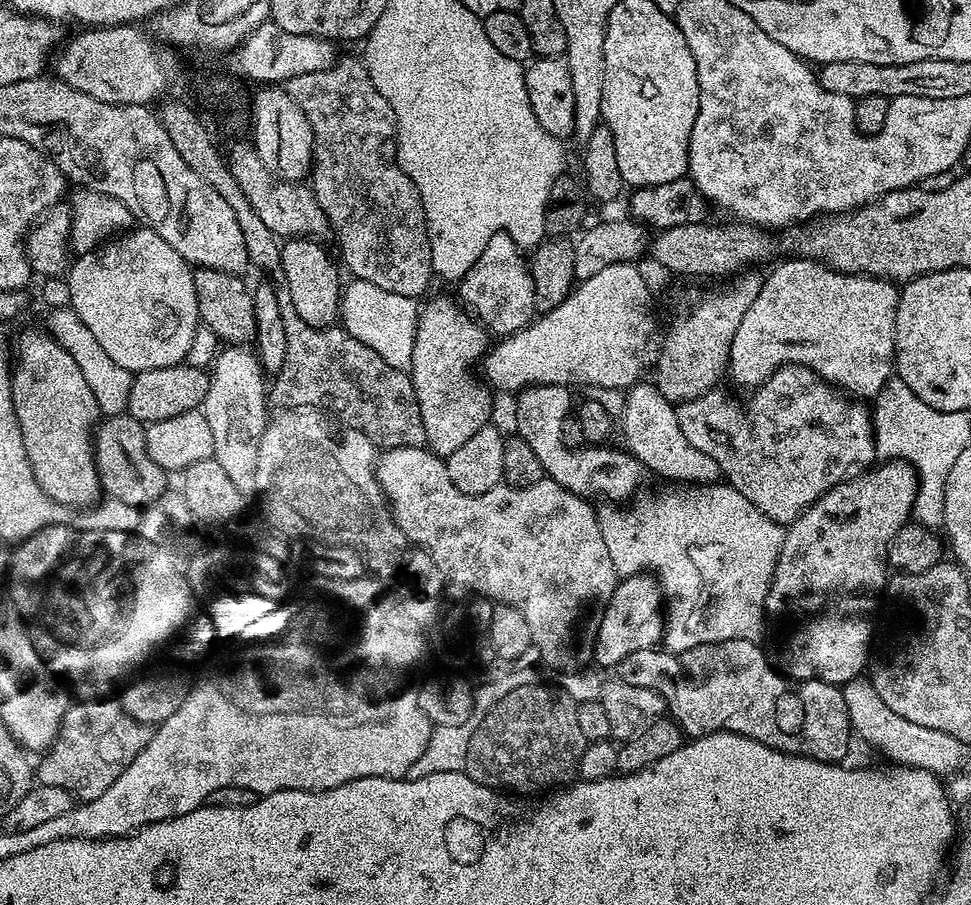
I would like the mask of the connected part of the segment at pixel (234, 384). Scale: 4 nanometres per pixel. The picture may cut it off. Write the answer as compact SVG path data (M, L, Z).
M224 346L221 349L216 366L210 370L202 411L214 434L213 457L222 466L222 470L230 474L240 491L248 494L256 488L256 463L260 449L258 437L263 432L269 415L268 408L264 405L266 374L261 368L257 353L251 347Z

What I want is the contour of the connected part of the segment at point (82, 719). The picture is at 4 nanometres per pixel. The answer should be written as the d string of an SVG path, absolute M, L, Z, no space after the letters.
M119 699L73 703L62 718L52 747L39 757L39 783L58 786L77 801L90 802L114 786L118 774L122 774L146 746L149 735L149 725L131 717Z

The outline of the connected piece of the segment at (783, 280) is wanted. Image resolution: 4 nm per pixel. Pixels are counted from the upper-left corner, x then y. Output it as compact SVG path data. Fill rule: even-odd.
M788 259L792 260L782 261L768 277L763 277L754 302L750 302L742 318L742 326L738 326L738 334L734 334L727 371L732 371L732 378L738 384L759 386L778 368L803 366L821 372L825 381L841 389L869 398L879 396L894 372L896 307L900 301L897 285L875 276L836 272L819 260Z

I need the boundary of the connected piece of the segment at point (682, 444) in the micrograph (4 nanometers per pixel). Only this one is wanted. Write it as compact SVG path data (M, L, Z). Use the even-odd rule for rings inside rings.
M636 382L631 385L627 389L626 397L624 399L624 411L622 413L622 419L624 419L624 438L628 442L626 445L627 451L631 453L632 456L636 458L640 462L641 465L645 469L648 468L652 472L657 472L660 476L665 476L668 480L684 480L680 482L687 482L692 486L708 486L713 482L719 481L721 479L722 473L720 471L720 467L718 466L718 462L714 462L714 458L710 458L710 454L702 454L702 450L698 450L698 446L693 446L689 440L686 439L686 434L682 434L682 430L680 429L680 423L678 422L678 414L676 413L676 408L668 401L668 399L663 396L660 391L657 390L655 383L648 382L648 384L644 384L645 382Z

